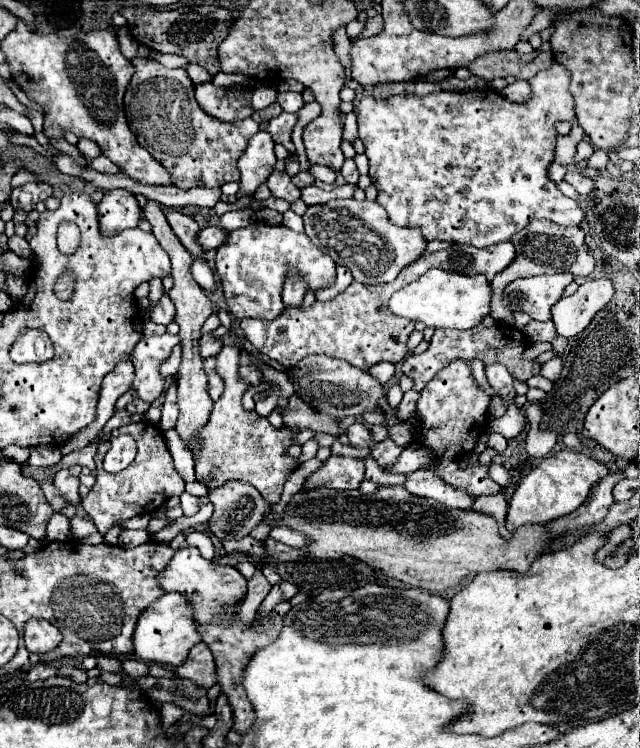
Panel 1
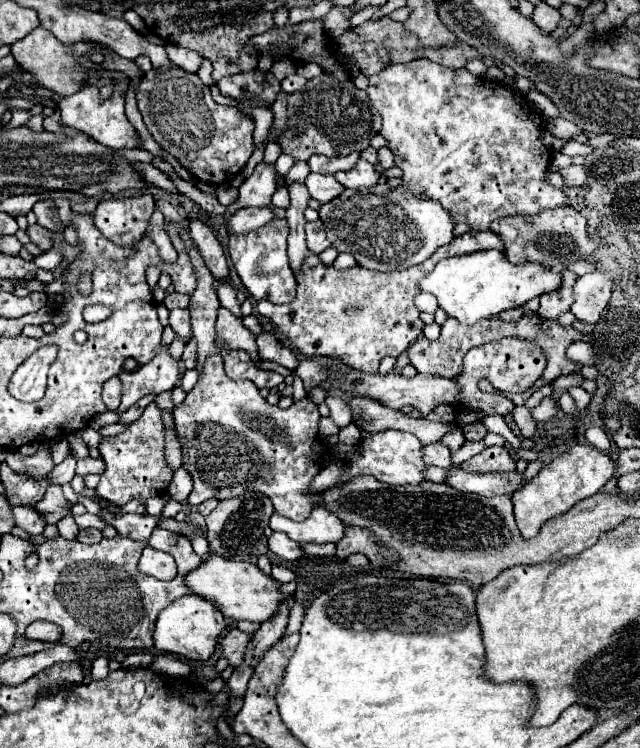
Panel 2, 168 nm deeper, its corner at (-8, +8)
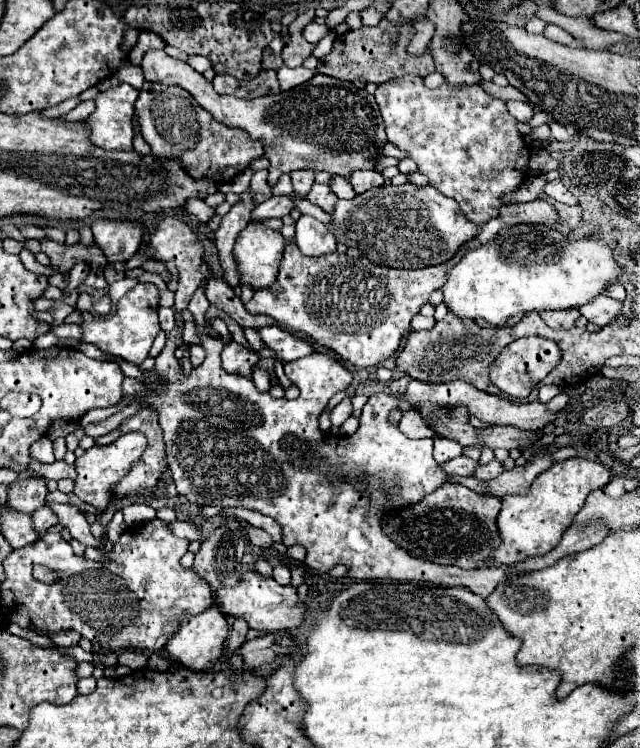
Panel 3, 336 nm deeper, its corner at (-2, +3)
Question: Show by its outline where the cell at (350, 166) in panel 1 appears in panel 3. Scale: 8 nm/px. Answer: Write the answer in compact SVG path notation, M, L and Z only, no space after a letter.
M360 169L350 173L348 181L352 183L356 193L364 193L364 191L368 191L372 187L380 187L384 183L384 179L382 179L382 175L378 171L360 171Z

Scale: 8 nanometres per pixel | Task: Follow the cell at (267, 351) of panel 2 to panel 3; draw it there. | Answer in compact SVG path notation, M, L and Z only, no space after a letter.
M276 325L258 329L258 335L262 337L264 345L266 345L268 349L272 349L272 351L276 353L276 357L282 359L284 363L296 361L296 359L306 357L306 355L310 355L310 353L314 351L308 341L298 339L298 337L290 335L288 331L282 331L282 329L276 327Z

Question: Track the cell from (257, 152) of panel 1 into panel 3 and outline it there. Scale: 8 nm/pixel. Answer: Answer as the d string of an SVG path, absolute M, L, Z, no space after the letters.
M244 191L240 195L240 201L236 205L232 205L232 209L222 217L220 227L216 231L216 247L220 253L220 263L224 269L224 281L232 287L238 285L238 271L236 271L236 263L232 257L232 247L234 241L238 237L238 233L248 225L250 221L250 211L254 209L256 201L252 199L252 191Z

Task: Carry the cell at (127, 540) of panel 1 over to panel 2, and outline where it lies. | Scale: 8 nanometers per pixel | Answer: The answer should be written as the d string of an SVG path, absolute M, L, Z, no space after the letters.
M100 510L100 518L106 524L112 524L118 534L128 536L132 540L148 540L152 530L158 526L158 520L162 516L150 516L150 514L114 514L110 510Z

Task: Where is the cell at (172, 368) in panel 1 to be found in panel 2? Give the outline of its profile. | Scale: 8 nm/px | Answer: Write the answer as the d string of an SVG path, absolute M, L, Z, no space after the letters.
M192 338L182 354L182 362L186 364L186 368L196 368L196 340Z

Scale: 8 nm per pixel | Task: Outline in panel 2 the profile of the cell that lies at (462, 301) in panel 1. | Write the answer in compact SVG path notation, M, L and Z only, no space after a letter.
M498 250L472 252L440 260L434 272L420 280L420 288L424 292L432 292L438 298L440 308L462 324L476 324L482 318L492 318L504 310L518 308L536 296L560 290L560 286L560 272L544 268L544 264L538 262L512 264L506 254Z

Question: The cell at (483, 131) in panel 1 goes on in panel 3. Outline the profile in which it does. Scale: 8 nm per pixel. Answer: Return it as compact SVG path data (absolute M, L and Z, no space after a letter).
M406 75L378 85L374 97L386 125L388 141L408 153L408 159L418 165L418 173L428 177L428 185L438 189L442 195L458 201L460 211L472 223L480 225L496 219L498 209L506 205L504 197L516 193L526 179L530 171L530 149L526 149L524 139L516 127L518 121L508 113L504 101L494 99L480 85L452 87L450 83L442 83L436 89L428 89L422 77Z

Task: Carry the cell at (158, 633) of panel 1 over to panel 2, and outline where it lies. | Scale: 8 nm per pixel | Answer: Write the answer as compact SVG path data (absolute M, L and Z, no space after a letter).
M196 594L182 596L180 600L172 602L168 608L164 608L158 614L156 630L154 630L154 646L162 652L178 654L194 662L206 662L216 652L218 640L222 632L226 630L226 620L220 610L214 608L212 602L206 598L200 598Z

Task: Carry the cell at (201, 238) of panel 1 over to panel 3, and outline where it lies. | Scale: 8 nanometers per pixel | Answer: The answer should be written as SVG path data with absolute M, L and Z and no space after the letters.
M270 197L268 201L254 207L250 221L268 221L272 217L284 217L292 209L294 209L294 203L290 197Z

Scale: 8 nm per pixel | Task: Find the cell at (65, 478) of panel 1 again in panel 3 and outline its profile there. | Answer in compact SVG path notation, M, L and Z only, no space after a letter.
M126 433L116 443L106 445L106 447L94 445L82 457L76 459L74 467L76 467L78 477L76 477L76 485L74 485L74 495L84 503L104 509L110 499L110 485L118 483L126 475L126 471L138 461L138 457L142 455L144 449L146 449L146 437L142 433Z

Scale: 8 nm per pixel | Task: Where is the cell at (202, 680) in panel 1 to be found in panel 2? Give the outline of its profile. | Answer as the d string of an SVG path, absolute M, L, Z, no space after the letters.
M230 630L222 640L222 656L228 658L230 666L240 666L244 662L244 654L248 648L248 642L252 640L252 634L246 634L242 630Z

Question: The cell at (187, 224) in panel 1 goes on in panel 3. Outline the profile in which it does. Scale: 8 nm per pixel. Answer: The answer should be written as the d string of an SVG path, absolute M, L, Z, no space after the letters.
M218 277L208 279L206 285L206 297L212 305L216 305L218 309L222 309L224 313L228 313L240 327L252 327L252 329L260 329L264 325L272 325L274 319L266 317L266 315L250 315L242 301L236 297L234 289L230 285L226 285L226 281L220 281Z

